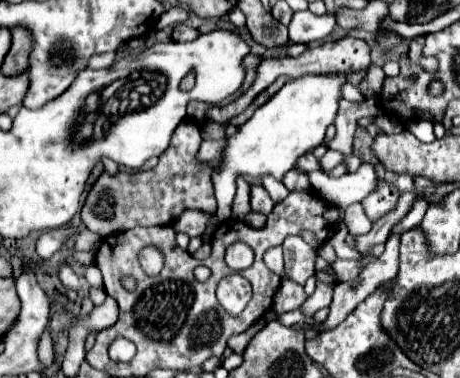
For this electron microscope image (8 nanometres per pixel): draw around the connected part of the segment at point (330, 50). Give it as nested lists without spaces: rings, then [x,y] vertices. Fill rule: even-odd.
[[[345,35],[345,37],[341,37],[341,39],[337,39],[337,41],[325,41],[323,45],[319,45],[319,47],[311,47],[311,49],[307,49],[303,55],[299,55],[299,57],[275,57],[275,59],[263,59],[261,63],[259,63],[259,67],[257,67],[257,75],[255,75],[255,81],[251,83],[251,87],[241,95],[241,97],[237,97],[235,101],[231,101],[229,105],[223,105],[223,107],[219,107],[219,105],[213,105],[213,107],[209,107],[209,111],[207,111],[207,119],[213,119],[213,121],[217,121],[217,123],[225,123],[225,121],[229,121],[231,117],[235,117],[235,115],[239,115],[241,111],[245,111],[247,107],[249,107],[249,103],[253,101],[253,97],[255,95],[259,95],[261,91],[265,91],[277,77],[281,77],[281,75],[287,75],[287,77],[291,77],[291,79],[297,79],[297,77],[305,77],[305,75],[323,75],[323,73],[353,73],[353,71],[365,71],[369,67],[369,45],[367,45],[367,41],[363,41],[363,39],[355,39],[355,37],[349,37],[349,35]]]

